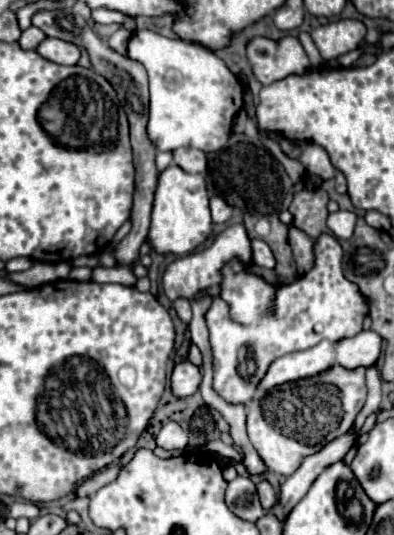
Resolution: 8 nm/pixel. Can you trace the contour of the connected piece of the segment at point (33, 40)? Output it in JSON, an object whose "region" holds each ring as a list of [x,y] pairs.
{"region":[[[30,26],[30,28],[26,28],[26,30],[22,32],[18,44],[20,44],[20,48],[24,48],[24,50],[36,50],[38,44],[40,44],[44,38],[46,38],[46,34],[44,34],[40,28]]]}

